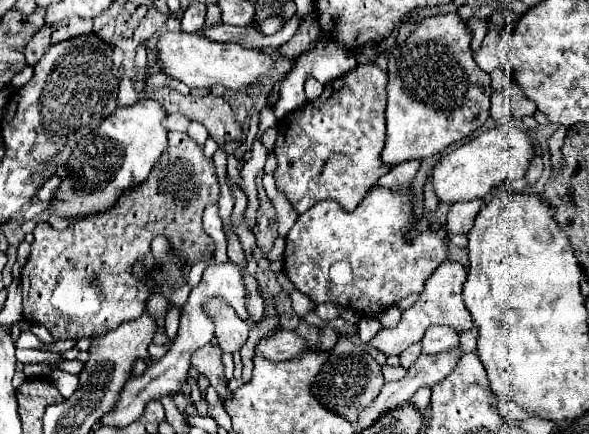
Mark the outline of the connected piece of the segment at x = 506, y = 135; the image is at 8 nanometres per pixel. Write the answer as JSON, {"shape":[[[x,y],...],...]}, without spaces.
{"shape":[[[510,120],[505,125],[483,131],[475,139],[467,141],[459,149],[441,157],[441,161],[433,169],[433,185],[439,201],[455,203],[455,201],[471,201],[477,197],[487,197],[501,183],[511,183],[527,173],[531,159],[535,157],[533,143],[525,131]]]}

